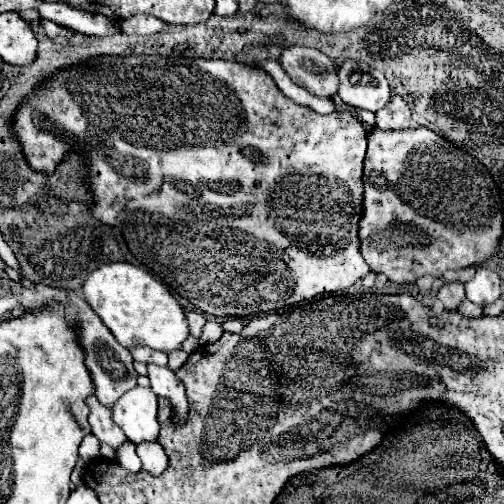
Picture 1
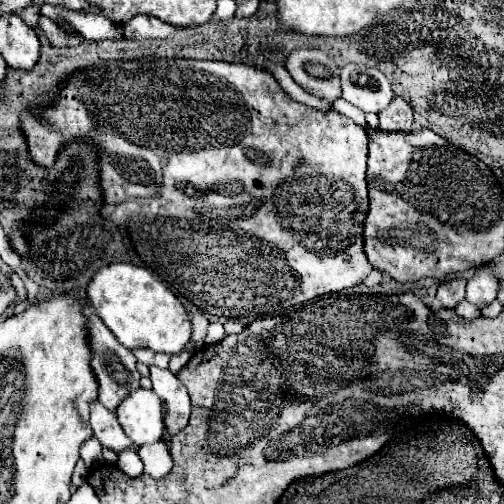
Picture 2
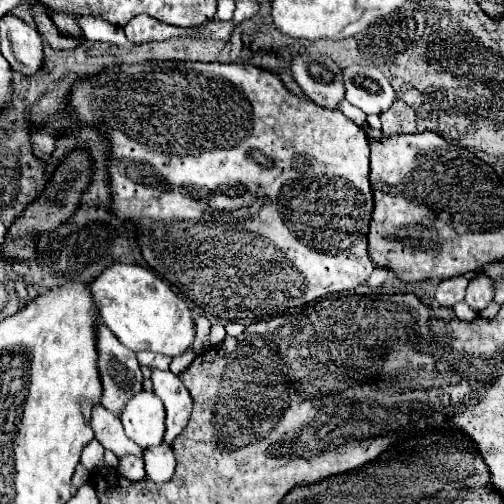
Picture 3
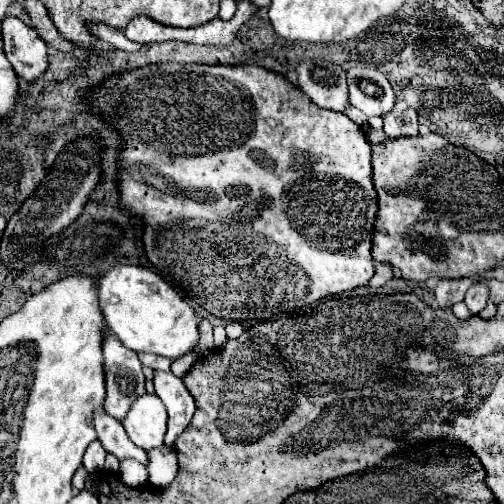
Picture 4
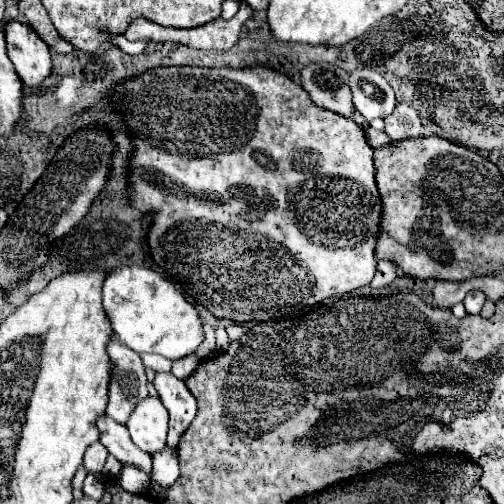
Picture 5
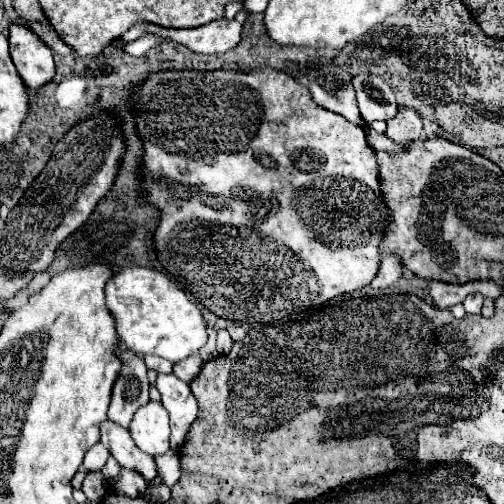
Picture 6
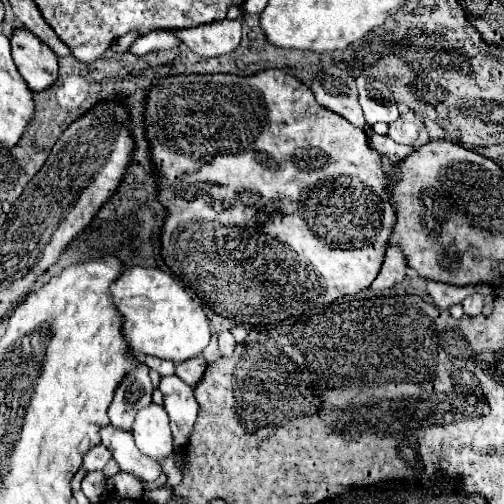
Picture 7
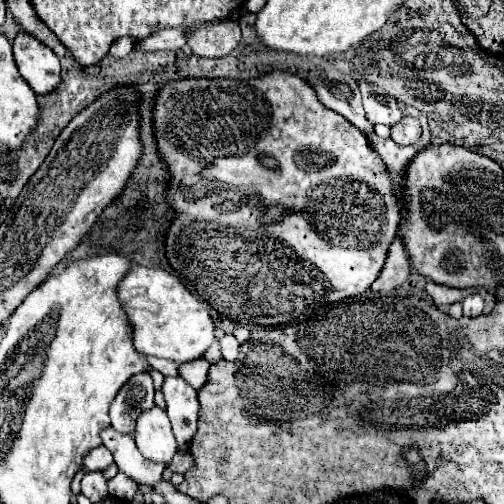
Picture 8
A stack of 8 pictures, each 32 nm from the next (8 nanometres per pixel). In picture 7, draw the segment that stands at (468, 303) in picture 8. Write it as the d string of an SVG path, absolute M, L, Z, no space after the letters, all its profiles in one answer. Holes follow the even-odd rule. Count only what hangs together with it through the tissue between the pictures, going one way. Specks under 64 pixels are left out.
M472 294L472 296L468 296L464 302L462 302L462 306L464 306L464 312L468 314L468 316L476 316L476 314L480 314L482 312L482 294Z

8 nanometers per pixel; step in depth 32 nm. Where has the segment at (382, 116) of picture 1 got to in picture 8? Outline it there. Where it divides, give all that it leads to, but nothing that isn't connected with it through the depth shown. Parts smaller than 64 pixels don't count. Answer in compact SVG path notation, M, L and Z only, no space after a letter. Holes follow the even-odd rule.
M404 114L400 124L394 124L392 126L392 132L390 132L390 138L396 142L396 144L402 144L402 146L408 146L408 144L416 144L418 138L420 138L420 122L418 118L410 116L410 114Z

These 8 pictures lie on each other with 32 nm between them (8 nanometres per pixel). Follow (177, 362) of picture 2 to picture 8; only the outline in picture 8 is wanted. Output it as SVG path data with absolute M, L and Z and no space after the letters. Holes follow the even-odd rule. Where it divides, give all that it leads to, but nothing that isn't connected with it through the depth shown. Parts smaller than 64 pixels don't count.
M200 358L200 360L192 360L188 364L180 364L178 366L178 376L184 378L194 390L200 390L206 384L206 376L208 376L208 368L210 364Z

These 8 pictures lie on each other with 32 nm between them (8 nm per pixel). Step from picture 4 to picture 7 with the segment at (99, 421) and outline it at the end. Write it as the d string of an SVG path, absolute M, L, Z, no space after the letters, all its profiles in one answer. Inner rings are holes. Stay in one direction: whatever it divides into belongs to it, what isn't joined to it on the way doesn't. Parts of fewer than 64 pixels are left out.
M106 424L104 428L100 428L100 436L102 436L102 444L112 452L114 460L120 464L120 470L130 472L144 482L158 478L160 474L158 462L144 456L136 448L130 432L124 432L114 424Z

